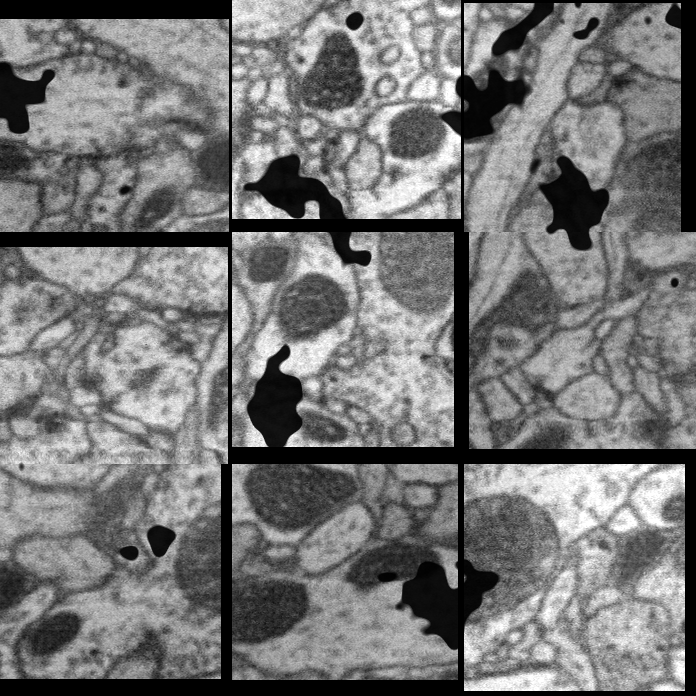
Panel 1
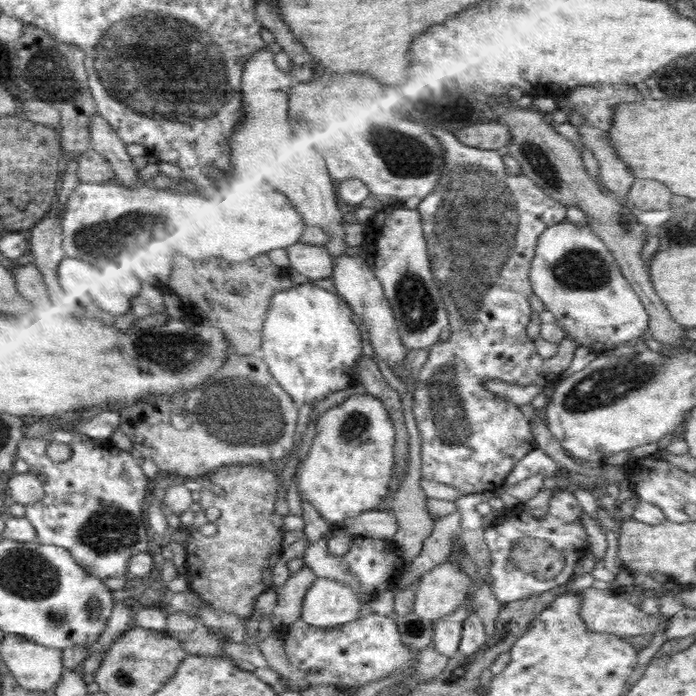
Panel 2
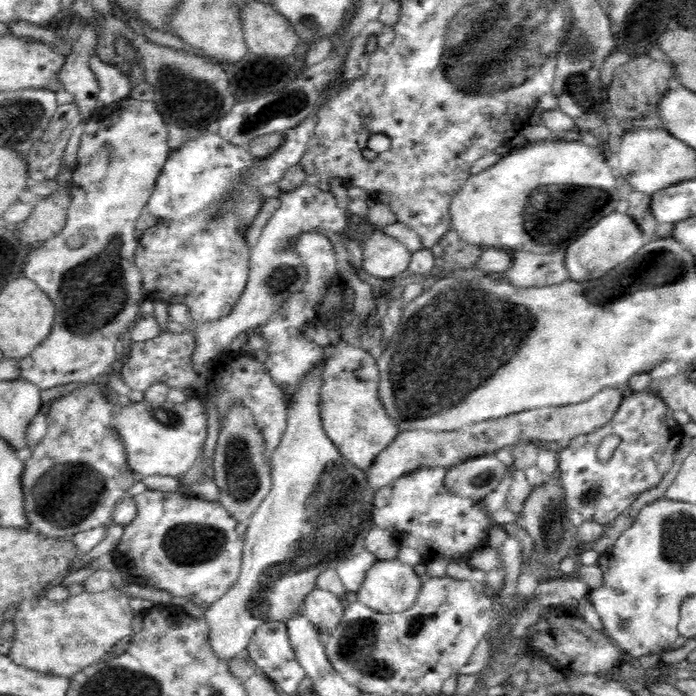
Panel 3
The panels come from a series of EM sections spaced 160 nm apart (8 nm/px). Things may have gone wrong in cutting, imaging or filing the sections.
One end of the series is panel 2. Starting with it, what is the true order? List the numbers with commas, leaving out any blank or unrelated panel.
2, 1, 3

